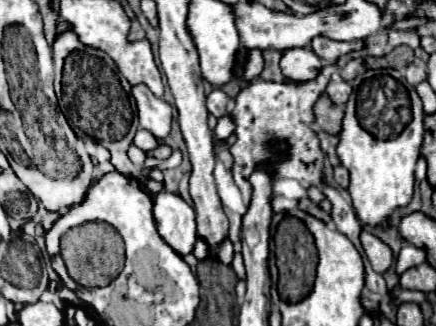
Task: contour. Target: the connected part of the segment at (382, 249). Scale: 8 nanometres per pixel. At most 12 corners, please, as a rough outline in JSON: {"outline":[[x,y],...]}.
{"outline":[[361,233],[361,245],[373,271],[393,265],[393,251],[373,233]]}

